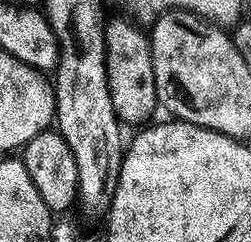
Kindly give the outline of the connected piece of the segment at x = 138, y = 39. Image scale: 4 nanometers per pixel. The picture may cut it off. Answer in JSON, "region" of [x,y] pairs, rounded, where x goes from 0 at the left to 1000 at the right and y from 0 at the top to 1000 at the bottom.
{"region":[[[442,74],[414,103],[414,219],[422,335],[466,492],[494,517],[586,512],[610,488],[629,438],[614,269],[606,264],[606,182],[594,149],[578,132],[570,145],[518,95]]]}

